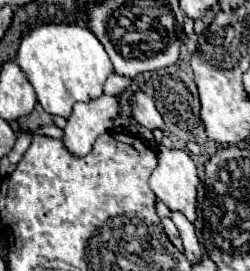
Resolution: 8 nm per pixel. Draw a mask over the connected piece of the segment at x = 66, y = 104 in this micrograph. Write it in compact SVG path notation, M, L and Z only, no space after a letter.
M41 25L23 37L17 51L17 65L35 89L37 101L49 115L69 117L77 101L89 103L103 95L103 83L113 73L109 55L99 39L79 25Z

